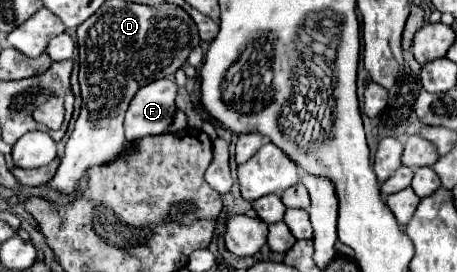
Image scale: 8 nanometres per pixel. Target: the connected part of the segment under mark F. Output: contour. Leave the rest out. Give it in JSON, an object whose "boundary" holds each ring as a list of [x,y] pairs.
{"boundary":[[[171,79],[153,81],[141,87],[141,91],[137,91],[131,99],[125,113],[127,141],[135,141],[145,135],[165,133],[171,127],[173,115],[177,111],[175,97],[177,85]]]}

